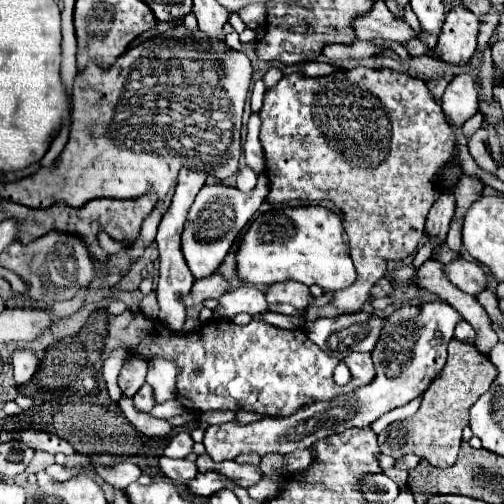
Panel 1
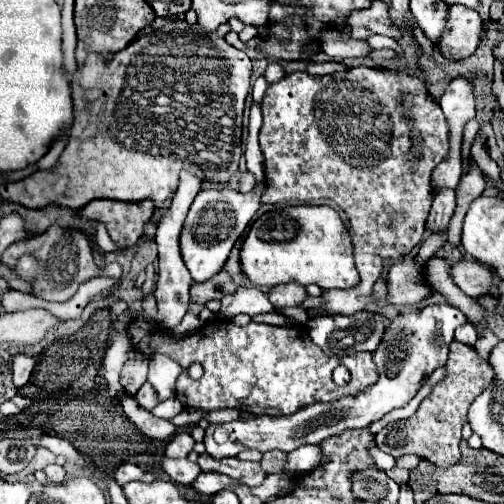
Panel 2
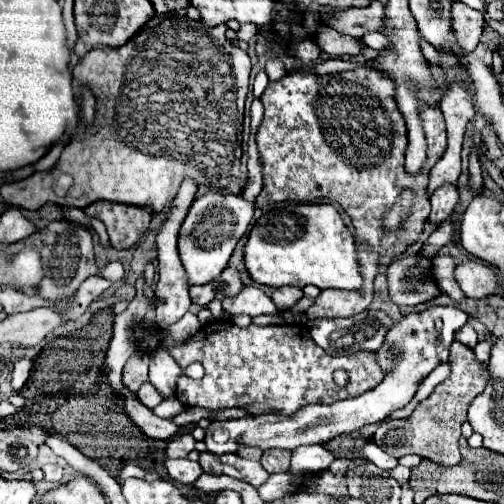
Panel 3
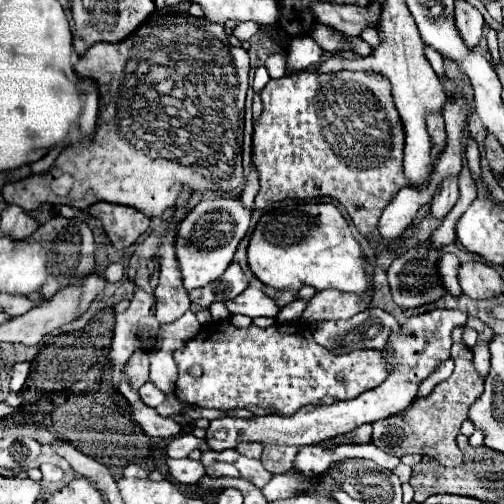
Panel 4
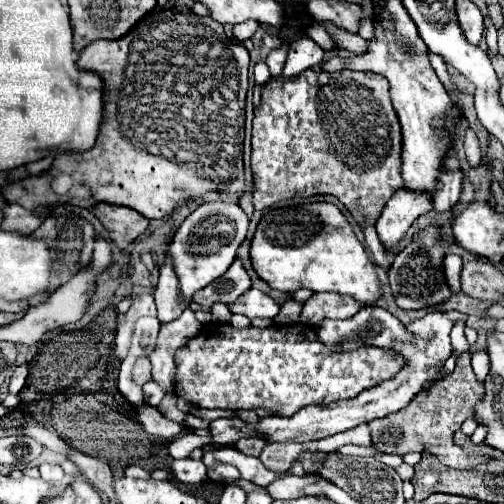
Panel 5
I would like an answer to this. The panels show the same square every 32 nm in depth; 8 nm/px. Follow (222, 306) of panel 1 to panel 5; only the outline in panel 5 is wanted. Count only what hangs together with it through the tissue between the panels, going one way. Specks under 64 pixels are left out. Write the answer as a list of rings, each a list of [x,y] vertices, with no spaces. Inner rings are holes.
[[[256,288],[246,290],[228,308],[232,314],[244,314],[250,320],[252,318],[276,318],[276,314],[280,312],[280,304]]]

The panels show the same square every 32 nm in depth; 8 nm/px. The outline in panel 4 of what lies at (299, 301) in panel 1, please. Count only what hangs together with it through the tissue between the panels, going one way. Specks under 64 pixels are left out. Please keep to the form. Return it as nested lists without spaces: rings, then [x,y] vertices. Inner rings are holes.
[[[280,290],[274,300],[276,300],[278,308],[284,308],[284,306],[288,306],[290,302],[298,300],[298,290]]]

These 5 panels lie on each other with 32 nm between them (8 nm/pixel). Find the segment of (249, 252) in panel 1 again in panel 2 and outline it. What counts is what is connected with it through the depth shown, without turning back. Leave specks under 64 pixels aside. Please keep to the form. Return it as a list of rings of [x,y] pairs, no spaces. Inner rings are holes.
[[[286,206],[264,212],[250,226],[244,238],[240,250],[240,266],[254,286],[276,286],[286,282],[298,282],[304,286],[318,284],[322,290],[332,290],[332,288],[352,288],[360,282],[360,276],[352,260],[350,236],[338,212],[330,206]]]

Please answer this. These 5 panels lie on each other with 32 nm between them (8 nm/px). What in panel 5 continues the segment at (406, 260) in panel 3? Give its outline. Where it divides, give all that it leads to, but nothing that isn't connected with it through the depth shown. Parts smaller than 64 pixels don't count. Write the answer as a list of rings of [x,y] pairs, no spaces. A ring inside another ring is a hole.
[[[430,226],[428,230],[424,230],[424,234],[418,234],[416,242],[412,242],[408,248],[404,248],[394,258],[394,262],[388,270],[388,280],[390,280],[394,300],[402,310],[418,310],[418,308],[426,308],[426,306],[436,306],[452,296],[448,284],[444,280],[444,272],[442,272],[442,260],[444,260],[446,248],[450,244],[442,242],[438,238],[438,232],[440,232],[438,226]]]

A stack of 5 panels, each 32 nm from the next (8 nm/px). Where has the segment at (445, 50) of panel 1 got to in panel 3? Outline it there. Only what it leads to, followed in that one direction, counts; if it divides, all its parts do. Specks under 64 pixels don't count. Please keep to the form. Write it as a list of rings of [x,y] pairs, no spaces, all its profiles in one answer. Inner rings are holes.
[[[454,2],[450,14],[452,14],[452,34],[456,44],[460,44],[460,50],[464,54],[472,52],[478,46],[480,36],[484,32],[482,14],[462,2]]]

